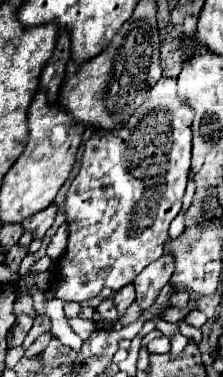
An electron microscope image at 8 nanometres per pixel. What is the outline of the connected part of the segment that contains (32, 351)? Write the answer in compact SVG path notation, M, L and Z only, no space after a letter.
M44 332L44 334L38 336L36 342L34 342L26 352L24 352L24 356L26 356L26 358L34 358L34 356L40 354L42 350L46 350L46 346L50 344L50 340L52 340L52 334L50 334L50 332Z

